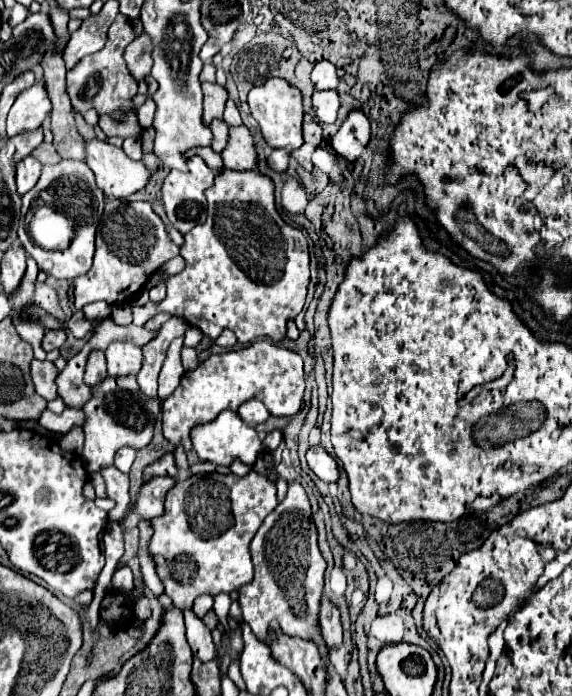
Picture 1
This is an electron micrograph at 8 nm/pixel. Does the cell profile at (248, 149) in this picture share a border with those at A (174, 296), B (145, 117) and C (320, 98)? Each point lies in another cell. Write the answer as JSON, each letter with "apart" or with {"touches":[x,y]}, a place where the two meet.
{"A":{"touches":[240,170]},"B":"apart","C":"apart"}

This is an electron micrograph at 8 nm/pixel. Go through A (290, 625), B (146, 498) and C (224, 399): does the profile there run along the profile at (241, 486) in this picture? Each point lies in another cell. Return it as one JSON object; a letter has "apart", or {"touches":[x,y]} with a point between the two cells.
{"A":{"touches":[249,548]},"B":{"touches":[164,502]},"C":"apart"}

